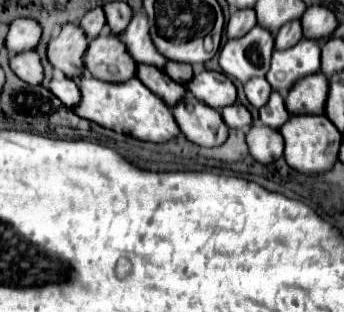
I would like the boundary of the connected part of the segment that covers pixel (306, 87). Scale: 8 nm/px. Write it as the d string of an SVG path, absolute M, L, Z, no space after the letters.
M312 73L298 79L286 95L286 109L290 113L324 113L324 101L328 93L328 77L324 73Z

